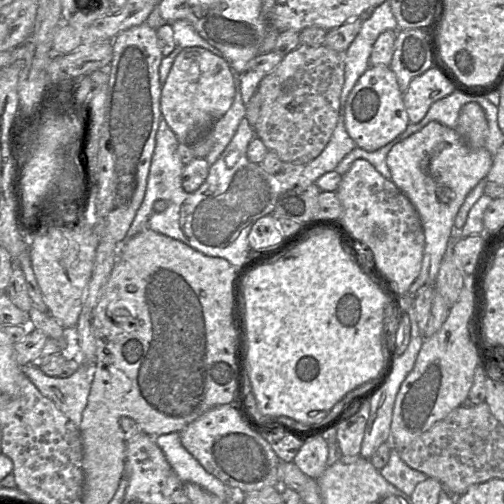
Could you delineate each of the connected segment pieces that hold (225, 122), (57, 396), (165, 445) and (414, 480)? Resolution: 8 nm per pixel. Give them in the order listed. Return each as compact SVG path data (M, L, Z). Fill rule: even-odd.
M235 73L235 96L230 109L212 125L215 143L209 154L204 158L211 166L216 162L232 140L240 121L246 115L246 105L242 101L240 74Z
M83 362L68 378L47 376L40 367L32 363L22 368L24 374L41 394L52 400L78 428L90 394L93 377L92 363Z
M168 433L155 437L171 468L179 479L193 482L205 491L226 503L227 486L207 472L204 467L185 449L179 433Z
M396 448L391 449L388 463L379 471L390 484L408 496L413 493L418 483L428 478L424 473L410 468L400 458Z

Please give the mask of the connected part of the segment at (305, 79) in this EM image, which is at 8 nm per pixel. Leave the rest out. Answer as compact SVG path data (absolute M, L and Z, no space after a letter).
M299 45L284 56L275 69L260 81L257 92L262 96L262 105L254 131L268 150L276 152L285 164L303 165L321 154L336 127L340 94L345 78L346 52L338 52L325 45L311 47Z

